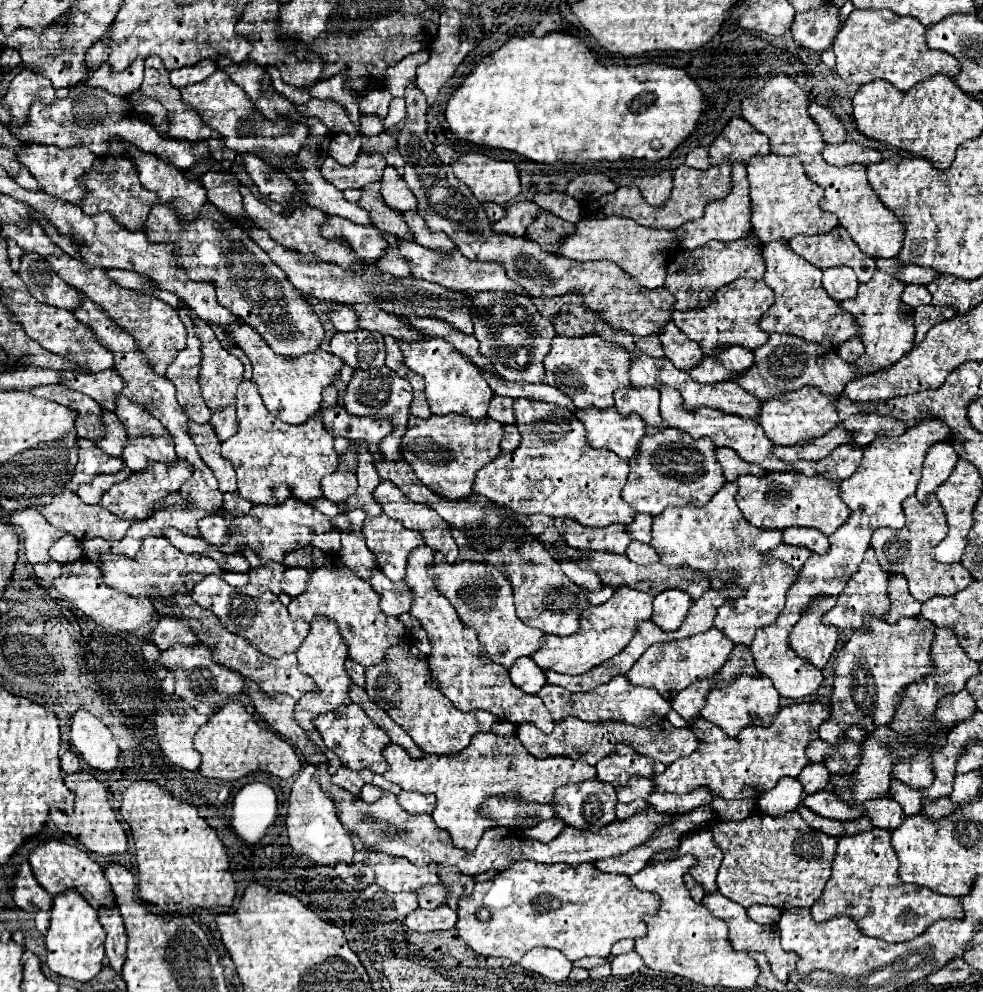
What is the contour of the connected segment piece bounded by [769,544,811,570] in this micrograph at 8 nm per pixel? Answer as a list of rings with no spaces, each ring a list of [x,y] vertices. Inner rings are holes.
[[[779,544],[775,550],[769,552],[769,558],[775,558],[775,560],[783,560],[785,564],[793,566],[793,570],[799,570],[805,560],[811,556],[811,552],[807,548],[799,548],[799,546],[789,546],[789,544]]]

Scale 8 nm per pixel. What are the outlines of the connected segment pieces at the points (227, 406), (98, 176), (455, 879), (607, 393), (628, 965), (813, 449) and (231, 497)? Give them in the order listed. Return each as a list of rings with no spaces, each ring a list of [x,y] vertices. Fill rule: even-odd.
[[[189,310],[191,322],[195,326],[195,334],[201,340],[201,368],[199,368],[199,384],[201,384],[201,392],[203,392],[203,400],[207,404],[207,408],[213,412],[209,418],[209,424],[215,428],[215,434],[219,438],[219,442],[225,442],[233,436],[237,420],[235,420],[235,402],[237,402],[237,386],[241,384],[241,376],[243,376],[243,364],[239,358],[235,358],[233,354],[229,354],[219,340],[215,338],[213,330],[207,326],[205,320],[201,320],[193,310]]]
[[[117,156],[97,158],[93,162],[93,168],[89,168],[79,182],[87,190],[79,204],[87,216],[93,216],[99,212],[109,212],[121,226],[125,226],[129,230],[143,230],[145,216],[149,214],[151,206],[157,204],[157,196],[153,196],[153,192],[141,188],[137,168],[133,164],[129,164],[129,160],[121,160]]]
[[[443,866],[439,868],[439,880],[441,884],[449,890],[446,904],[454,911],[458,910],[458,900],[463,894],[469,894],[473,890],[473,878],[463,876],[457,868],[453,866]],[[454,906],[457,906],[457,909]]]
[[[555,336],[551,352],[543,358],[543,366],[545,366],[543,382],[555,386],[559,392],[569,396],[575,408],[585,406],[607,408],[613,404],[615,390],[631,386],[629,354],[623,348],[617,348],[615,344],[605,344],[599,336],[585,336],[585,338]]]
[[[635,950],[619,954],[619,956],[611,956],[609,962],[611,962],[611,968],[613,968],[615,976],[629,976],[629,974],[639,972],[639,970],[645,968],[641,956]]]
[[[841,426],[833,428],[833,432],[827,432],[825,436],[817,440],[807,440],[801,444],[793,446],[775,446],[773,454],[783,460],[783,462],[797,462],[797,460],[809,460],[809,462],[819,462],[827,458],[837,446],[849,444],[849,434],[841,432]]]
[[[237,492],[233,494],[225,494],[223,498],[223,508],[225,508],[225,518],[227,520],[233,520],[237,516],[243,516],[251,510],[253,504],[249,504],[245,498],[241,498]]]

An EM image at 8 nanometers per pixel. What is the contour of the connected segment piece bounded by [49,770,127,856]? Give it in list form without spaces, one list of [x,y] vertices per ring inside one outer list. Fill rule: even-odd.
[[[81,770],[77,774],[65,776],[65,784],[69,786],[69,790],[75,792],[75,810],[71,816],[65,812],[59,812],[59,810],[51,810],[49,818],[53,820],[57,830],[61,834],[69,834],[75,840],[79,840],[89,852],[97,852],[101,856],[123,854],[127,850],[127,834],[125,834],[121,822],[117,820],[115,810],[109,804],[109,796],[107,796],[103,782],[95,780],[89,772]]]

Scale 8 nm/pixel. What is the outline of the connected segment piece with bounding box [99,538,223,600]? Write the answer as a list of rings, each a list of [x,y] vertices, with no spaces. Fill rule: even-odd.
[[[145,538],[135,558],[127,558],[121,554],[101,554],[99,562],[103,580],[111,588],[131,596],[147,596],[149,592],[157,592],[161,600],[171,600],[173,592],[191,592],[195,584],[201,582],[207,574],[223,576],[223,570],[215,560],[201,554],[177,552],[177,548],[173,548],[165,538]]]

